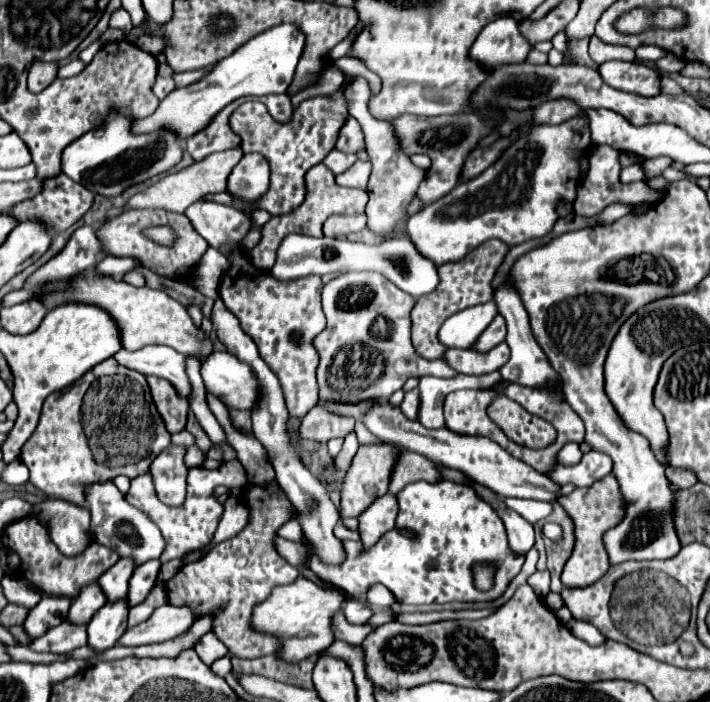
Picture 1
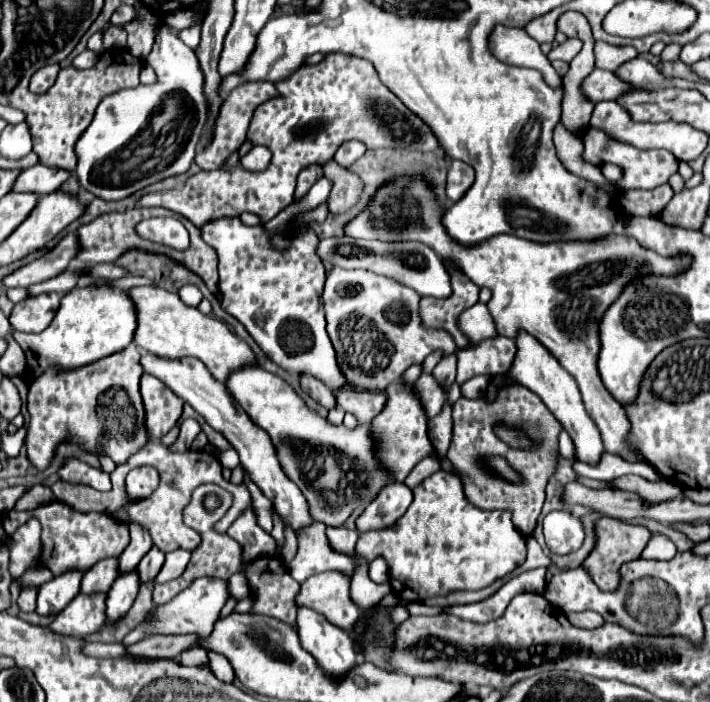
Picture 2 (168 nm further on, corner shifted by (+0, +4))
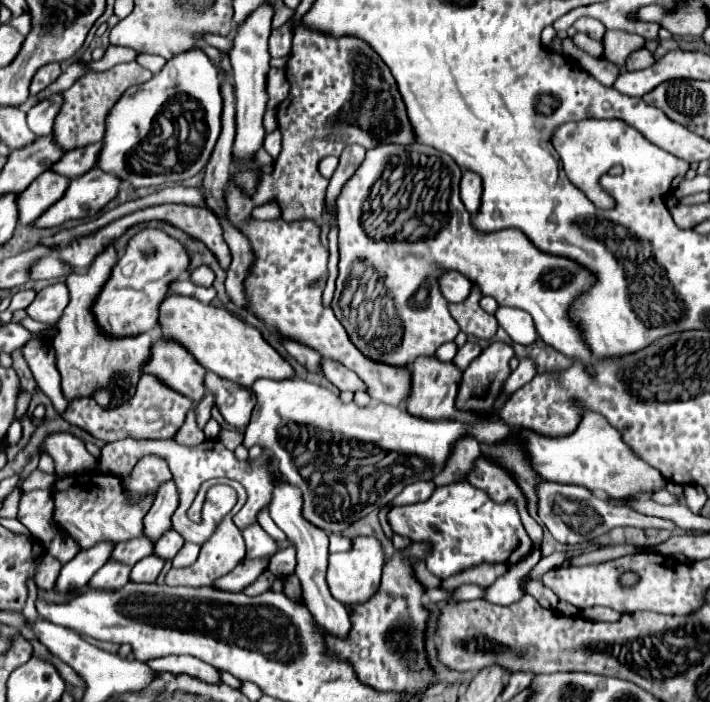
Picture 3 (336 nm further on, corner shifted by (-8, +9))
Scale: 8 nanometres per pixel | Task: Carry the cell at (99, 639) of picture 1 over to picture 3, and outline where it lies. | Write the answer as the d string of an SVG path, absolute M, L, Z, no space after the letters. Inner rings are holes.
M148 555L132 567L130 581L134 581L134 583L154 583L162 565L164 565L164 559L156 557L156 555Z

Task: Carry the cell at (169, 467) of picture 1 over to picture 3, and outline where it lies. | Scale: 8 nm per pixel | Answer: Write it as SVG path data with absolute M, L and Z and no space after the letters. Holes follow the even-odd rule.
M208 393L208 395L204 395L204 399L202 399L202 401L198 403L198 407L196 407L196 423L198 423L200 429L204 429L204 425L206 425L208 419L210 419L212 403L214 403L214 397Z

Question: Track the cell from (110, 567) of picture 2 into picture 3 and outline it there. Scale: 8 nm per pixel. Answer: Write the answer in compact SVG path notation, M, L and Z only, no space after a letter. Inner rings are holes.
M142 535L142 537L138 537L138 539L118 543L118 545L114 547L110 559L118 559L118 563L128 563L128 565L132 567L132 565L136 565L140 559L152 555L152 549L154 549L154 543Z

